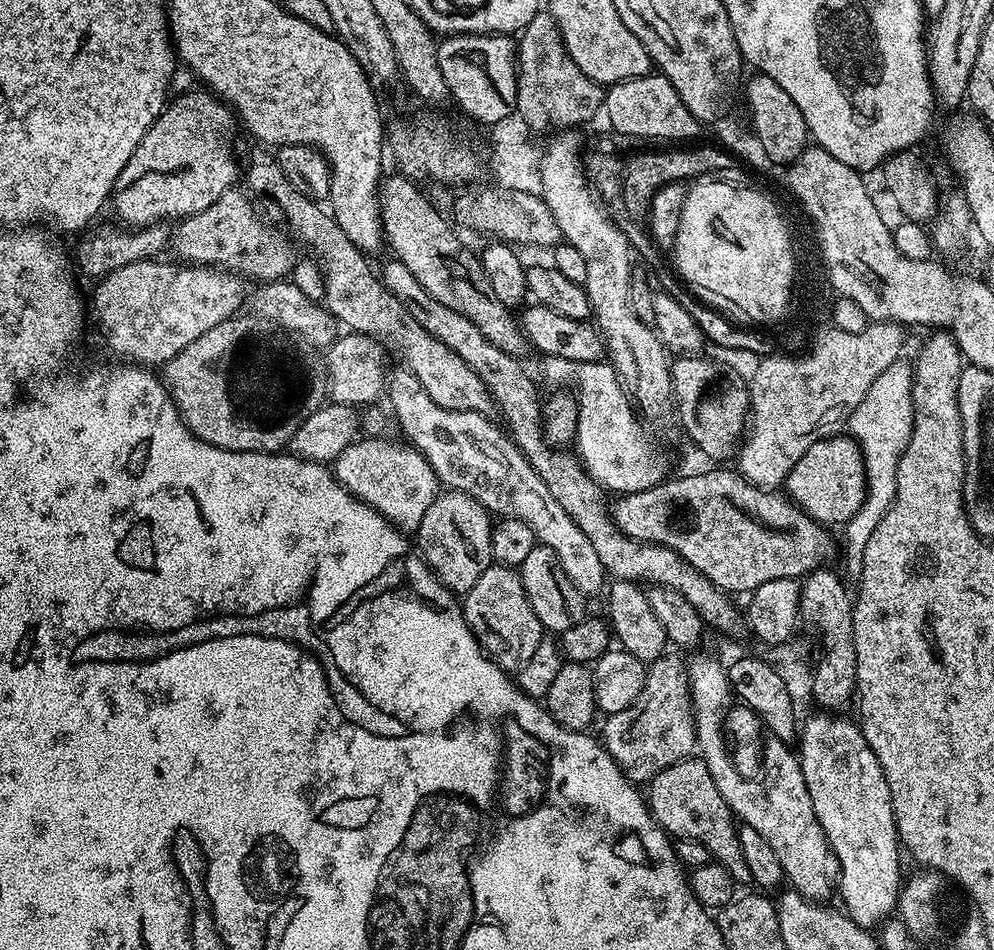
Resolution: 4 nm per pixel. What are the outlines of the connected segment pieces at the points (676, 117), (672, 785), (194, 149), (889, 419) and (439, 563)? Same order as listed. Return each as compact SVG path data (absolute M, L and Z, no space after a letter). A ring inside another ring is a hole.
M649 74L639 76L633 80L624 80L621 84L611 85L607 89L602 105L603 115L608 115L608 120L612 123L610 126L612 132L621 132L622 134L632 134L639 138L648 140L676 140L672 142L692 142L696 135L702 131L702 125L690 110L686 110L686 102L678 98L678 90L669 82L668 77L663 74Z
M689 758L674 762L674 766L666 766L666 770L662 770L647 785L646 803L652 817L669 837L702 842L709 857L721 864L733 880L751 881L752 875L750 870L746 870L746 861L742 858L742 846L738 846L738 821L732 815L726 798L718 794L718 786L714 786L714 778L710 778L710 770L706 770L704 760Z
M211 91L188 92L165 107L160 117L146 130L138 150L130 154L130 162L116 179L114 204L120 215L119 223L129 229L146 228L149 224L179 221L186 216L193 216L206 206L218 202L222 194L233 187L236 180L236 156L232 153L232 139L236 136L238 117L229 105L217 98Z
M897 362L886 366L878 378L874 378L874 386L866 390L866 398L854 410L854 414L846 425L860 452L864 456L864 469L868 479L868 493L864 496L862 506L854 518L843 525L842 552L848 555L848 564L852 570L859 569L860 559L866 550L866 542L870 542L870 534L874 534L878 522L882 522L884 515L896 500L896 479L898 478L898 462L910 442L912 433L912 374L911 363Z
M445 491L437 495L416 527L414 539L419 555L432 572L454 594L469 592L482 578L482 574L494 562L492 558L492 529L494 520L490 513L474 497L457 491Z

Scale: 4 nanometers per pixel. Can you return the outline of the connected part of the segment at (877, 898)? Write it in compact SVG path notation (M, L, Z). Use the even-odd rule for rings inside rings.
M817 711L817 716L812 716L808 721L803 721L802 727L798 732L798 755L800 765L802 766L802 778L806 778L806 790L810 790L810 802L814 802L814 814L817 822L822 826L826 834L829 846L832 847L832 853L838 858L840 863L840 883L838 885L838 896L844 899L842 905L843 911L858 926L865 929L875 929L877 926L884 924L897 911L898 901L900 899L900 890L902 887L902 875L900 876L900 852L902 845L900 835L896 832L896 812L892 808L892 799L890 798L890 786L886 782L886 774L878 762L878 758L870 750L866 738L860 733L859 723L843 720L843 715L829 714L827 711Z

